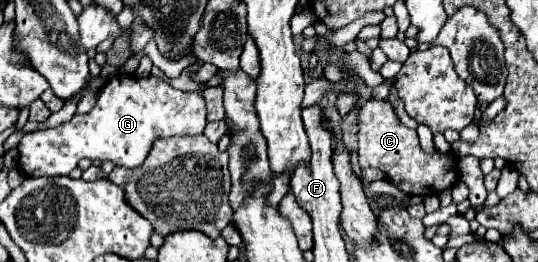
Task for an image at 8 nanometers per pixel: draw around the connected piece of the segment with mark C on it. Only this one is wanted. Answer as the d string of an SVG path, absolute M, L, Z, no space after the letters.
M366 100L364 106L358 108L358 160L360 166L370 166L376 168L380 172L386 174L388 182L394 184L396 188L400 188L404 194L408 196L430 196L430 194L440 194L444 190L450 190L458 178L458 158L450 152L440 152L438 148L434 148L434 152L424 152L420 146L420 138L416 134L414 128L408 128L400 122L400 118L394 114L392 104L386 100Z

